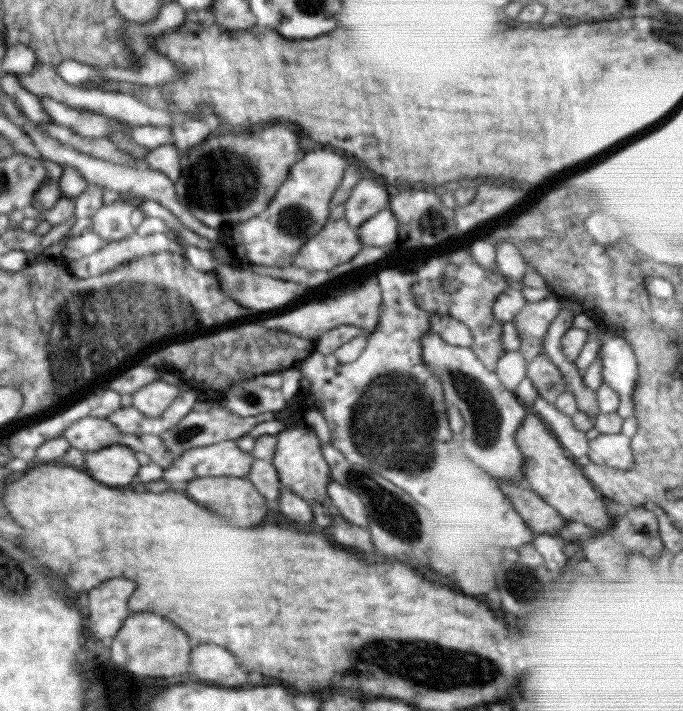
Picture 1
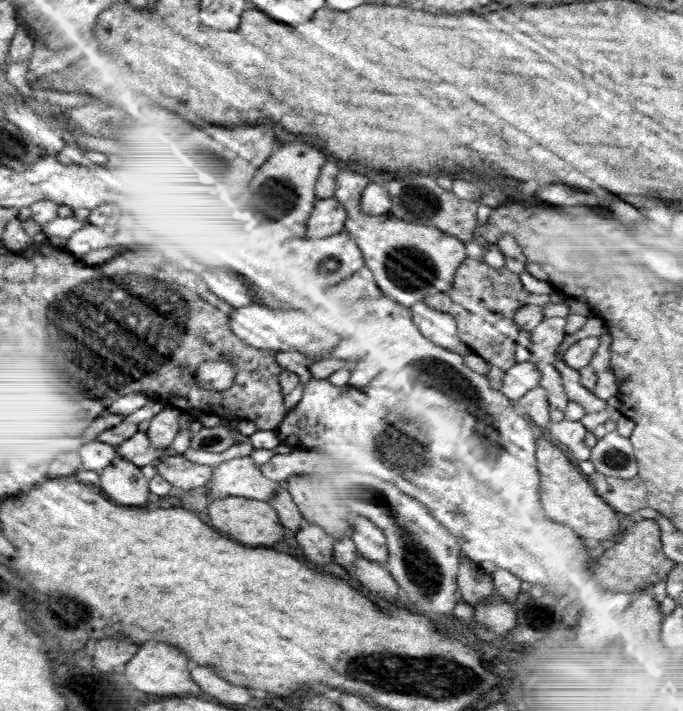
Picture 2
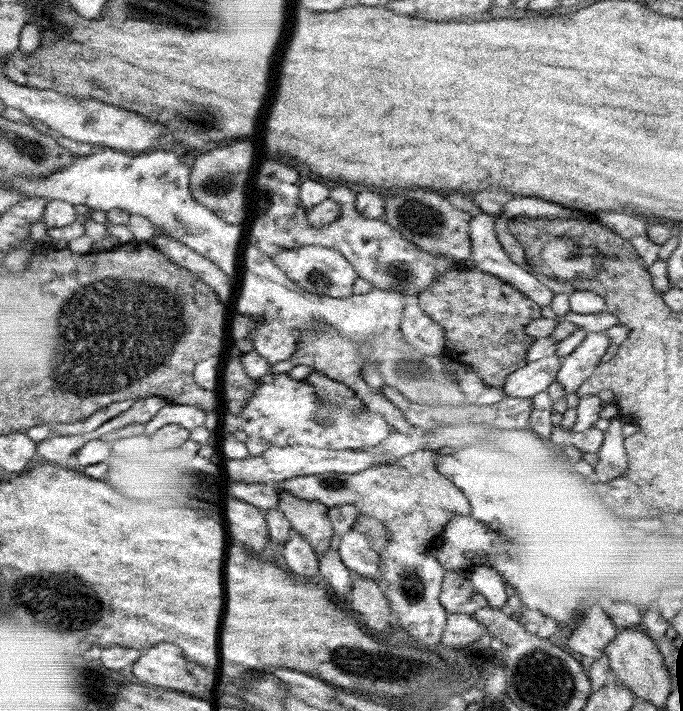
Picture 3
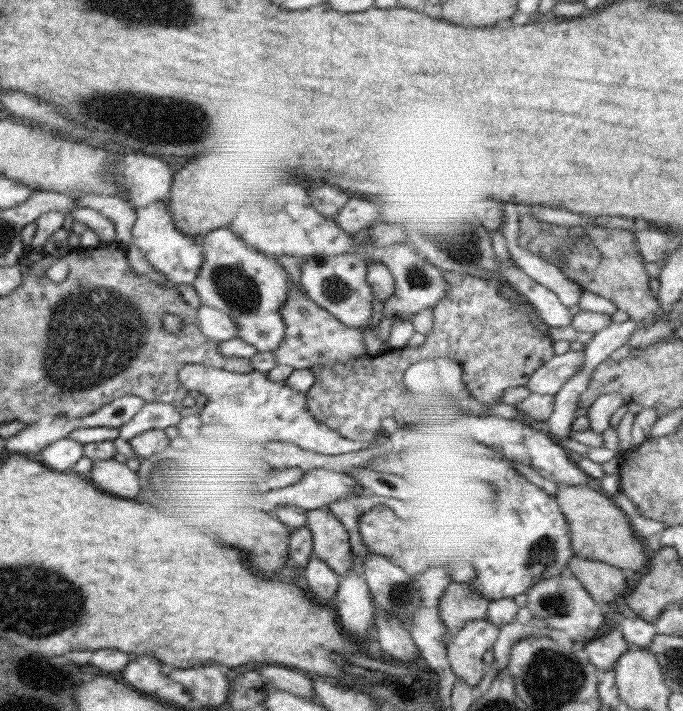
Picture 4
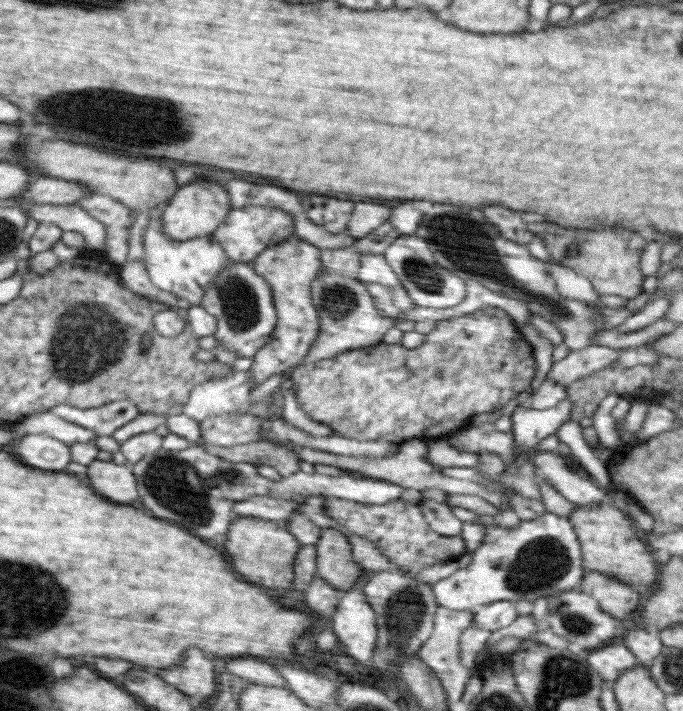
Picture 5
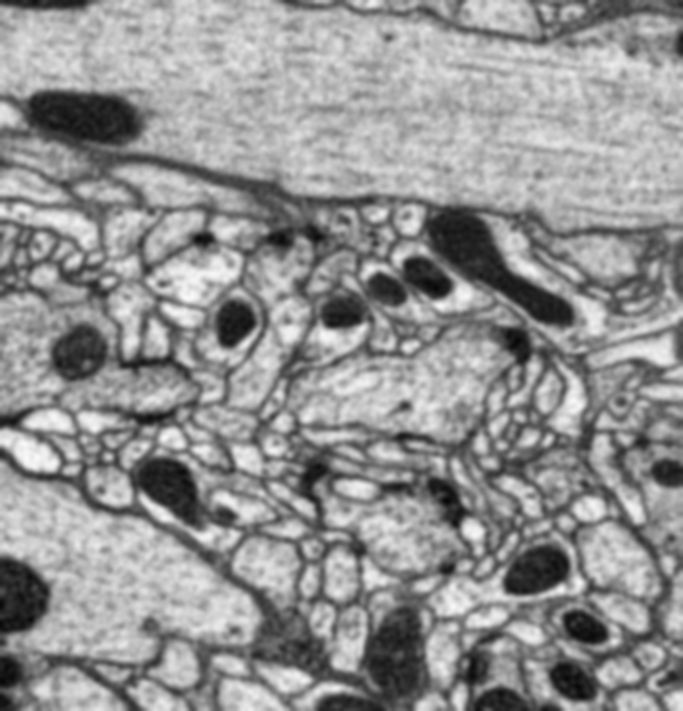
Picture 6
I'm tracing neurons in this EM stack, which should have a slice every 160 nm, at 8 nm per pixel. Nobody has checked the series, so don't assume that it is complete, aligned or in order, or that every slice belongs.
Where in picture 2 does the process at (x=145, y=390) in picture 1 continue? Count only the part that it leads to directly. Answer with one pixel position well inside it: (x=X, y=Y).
(x=165, y=427)

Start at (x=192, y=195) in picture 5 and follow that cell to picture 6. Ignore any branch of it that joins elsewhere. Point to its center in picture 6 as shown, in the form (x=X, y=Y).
(x=177, y=229)

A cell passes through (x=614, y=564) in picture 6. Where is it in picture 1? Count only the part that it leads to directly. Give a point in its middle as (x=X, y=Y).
(x=550, y=470)

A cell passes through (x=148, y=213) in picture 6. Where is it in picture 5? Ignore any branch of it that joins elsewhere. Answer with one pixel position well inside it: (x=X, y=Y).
(x=118, y=218)

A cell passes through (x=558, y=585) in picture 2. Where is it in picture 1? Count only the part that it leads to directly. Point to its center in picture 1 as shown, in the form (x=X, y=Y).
(x=387, y=412)

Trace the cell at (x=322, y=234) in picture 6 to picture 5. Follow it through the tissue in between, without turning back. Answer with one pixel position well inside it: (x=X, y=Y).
(x=334, y=216)

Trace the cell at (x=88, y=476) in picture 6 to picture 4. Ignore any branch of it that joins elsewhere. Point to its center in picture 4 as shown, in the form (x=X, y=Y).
(x=112, y=476)

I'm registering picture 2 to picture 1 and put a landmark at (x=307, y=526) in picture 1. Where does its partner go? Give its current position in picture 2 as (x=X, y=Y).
(x=317, y=541)

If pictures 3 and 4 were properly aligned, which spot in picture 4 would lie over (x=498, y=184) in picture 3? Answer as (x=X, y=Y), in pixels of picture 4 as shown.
(x=506, y=185)

